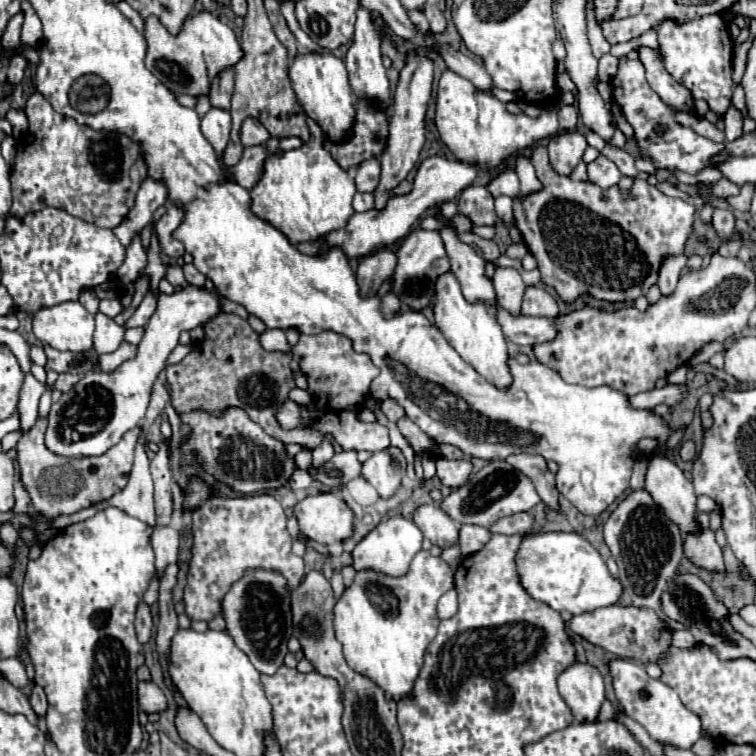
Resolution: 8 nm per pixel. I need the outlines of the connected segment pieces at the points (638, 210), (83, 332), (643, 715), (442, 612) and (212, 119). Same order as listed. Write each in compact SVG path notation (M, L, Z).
M537 146L533 150L531 162L537 170L539 180L543 182L543 190L523 200L515 198L513 214L523 234L525 246L539 262L541 280L553 286L563 300L573 302L581 294L591 294L601 300L631 302L637 296L645 294L657 282L659 266L667 254L683 254L685 240L693 230L695 206L687 204L681 198L665 196L647 180L635 182L627 200L621 198L619 186L601 190L591 182L573 182L567 176L555 174L555 170L549 164L545 146Z
M79 302L43 308L33 318L35 336L57 350L89 352L93 348L93 330L95 316Z
M615 658L607 662L607 668L609 668L609 676L611 676L613 690L619 704L623 706L629 718L639 722L649 732L653 740L659 740L663 744L673 744L681 750L689 750L703 736L701 718L683 706L683 702L679 700L679 696L671 686L647 676L641 664L637 664L635 660Z
M449 590L449 592L439 600L437 612L439 612L439 618L451 618L451 616L457 614L457 592L455 592L455 590Z
M211 108L201 120L201 130L203 130L203 136L211 142L217 156L223 156L229 142L229 132L231 132L231 114L227 110Z

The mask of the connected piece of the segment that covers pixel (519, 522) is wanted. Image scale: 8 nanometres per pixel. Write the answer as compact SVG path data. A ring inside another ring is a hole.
M521 512L521 514L501 518L489 530L493 534L527 534L531 530L531 524L533 524L533 518L525 512Z

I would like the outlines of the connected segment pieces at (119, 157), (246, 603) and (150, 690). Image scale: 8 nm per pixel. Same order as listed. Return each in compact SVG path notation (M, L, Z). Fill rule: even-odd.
M39 92L29 96L25 104L25 114L29 120L29 128L25 136L19 140L15 164L11 168L11 190L13 190L11 214L15 218L23 218L25 214L53 206L89 224L101 228L115 228L133 208L137 190L141 182L147 178L147 166L139 144L127 138L125 134L95 132L87 126L79 126L71 118L63 118L51 108L51 104Z
M249 570L223 598L223 616L227 620L227 634L233 636L237 646L249 656L251 664L263 672L263 674L275 674L275 670L283 664L283 658L287 654L287 640L293 634L291 624L291 600L289 600L289 588L281 574L269 572L269 570Z
M151 680L149 682L139 682L139 686L137 686L137 702L139 702L139 708L143 712L147 712L147 714L161 712L161 710L167 708L165 694Z

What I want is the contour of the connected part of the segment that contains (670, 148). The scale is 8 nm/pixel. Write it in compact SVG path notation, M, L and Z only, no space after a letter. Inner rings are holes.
M627 56L619 58L617 74L611 78L611 94L615 104L621 108L625 120L635 130L635 142L643 156L647 156L657 168L665 170L681 170L695 174L703 168L707 168L709 158L717 152L721 152L725 146L711 142L709 138L699 136L689 126L681 126L673 118L673 110L663 104L663 100L651 90L645 78L645 68L639 60L629 60Z

